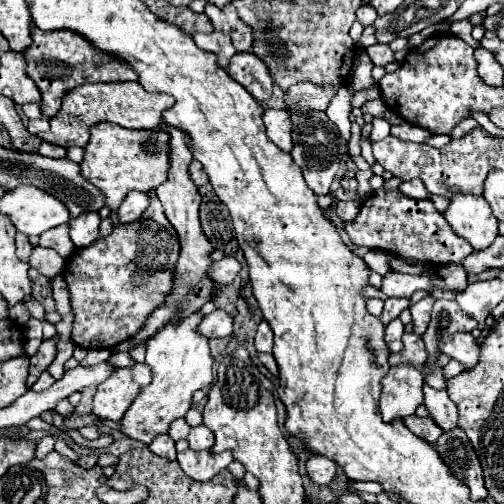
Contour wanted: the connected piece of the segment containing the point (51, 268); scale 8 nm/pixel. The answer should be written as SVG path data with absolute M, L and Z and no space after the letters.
M36 246L32 256L30 256L30 266L36 268L42 276L48 276L48 278L54 278L54 276L62 274L64 264L66 264L66 260L58 252L54 252L50 248Z

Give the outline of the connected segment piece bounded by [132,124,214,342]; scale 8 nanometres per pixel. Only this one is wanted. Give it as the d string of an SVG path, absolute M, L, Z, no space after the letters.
M166 124L164 128L170 136L170 168L168 168L168 180L164 184L160 184L160 188L156 188L156 196L160 198L162 206L164 206L164 214L168 216L170 224L176 228L182 250L180 250L180 260L176 264L176 276L174 276L174 288L170 292L170 296L166 298L166 302L162 306L156 308L156 312L152 312L152 316L148 318L146 326L132 338L134 342L144 342L150 336L154 336L166 322L172 320L182 320L184 316L190 316L192 312L200 310L214 294L214 286L208 278L208 268L210 268L210 252L214 250L212 244L208 242L208 238L204 236L202 228L200 228L200 220L198 220L198 208L200 208L200 194L196 184L192 182L190 174L188 174L188 164L192 162L192 148L188 148L188 140L190 136L180 132L178 128L172 128Z

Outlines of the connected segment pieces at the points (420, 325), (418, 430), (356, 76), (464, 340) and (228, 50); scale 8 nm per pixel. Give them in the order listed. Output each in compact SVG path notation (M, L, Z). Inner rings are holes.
M428 294L426 298L422 298L414 306L410 306L412 322L414 322L414 332L416 334L424 334L424 330L426 330L426 326L430 322L430 312L432 312L432 304L434 302L436 302L436 298L432 294Z
M412 414L412 416L408 416L408 420L404 420L404 424L406 424L406 428L408 428L410 432L414 432L416 436L424 438L424 440L430 442L430 444L434 444L434 442L440 438L440 434L442 434L440 426L438 426L430 416L420 418L420 416Z
M362 50L356 55L356 64L352 68L352 78L350 78L350 88L354 92L362 92L362 90L372 90L376 88L376 80L372 77L372 69L374 65L368 65L368 54Z
M459 332L440 340L441 353L458 360L466 370L472 370L480 362L480 350L471 333Z
M212 32L212 34L196 34L194 36L194 42L198 48L202 50L208 50L212 54L216 54L218 58L218 64L220 68L228 68L230 64L230 58L236 54L234 46L232 46L232 40L228 34L222 34L222 32Z

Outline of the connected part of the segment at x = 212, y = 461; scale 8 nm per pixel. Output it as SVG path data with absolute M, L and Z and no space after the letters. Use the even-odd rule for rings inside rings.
M186 450L186 452L178 454L178 462L180 462L182 470L192 480L206 482L212 476L216 476L220 470L224 470L228 466L228 462L232 462L232 454L230 452L222 452L218 456L212 456L210 452Z

